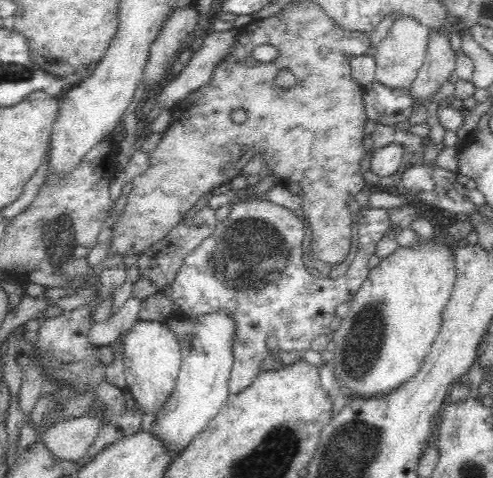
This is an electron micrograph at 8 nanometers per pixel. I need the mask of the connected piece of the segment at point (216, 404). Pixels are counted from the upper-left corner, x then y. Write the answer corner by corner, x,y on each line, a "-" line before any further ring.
225,314
200,316
200,320
195,321
183,321
170,317
166,320
166,324
178,340
182,356
181,368
176,388
172,391
171,397
164,403
163,408
157,412
150,432
153,433
157,440
161,441
164,451
174,460
176,456
188,448
196,436
204,432
229,397
229,375
231,374
234,361
231,351
235,328
233,328
233,320

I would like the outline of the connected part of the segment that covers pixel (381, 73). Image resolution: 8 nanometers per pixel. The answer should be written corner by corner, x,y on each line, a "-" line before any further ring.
413,16
397,18
389,28
387,35
378,43
373,55
376,63
375,80
388,88
409,90
423,65
429,34
430,29
420,24

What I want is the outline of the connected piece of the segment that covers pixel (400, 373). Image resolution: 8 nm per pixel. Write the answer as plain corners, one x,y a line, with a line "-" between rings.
448,237
443,240
442,238
435,238
433,242
422,240
421,246
418,246
415,249
402,248
399,246
396,249
396,252
393,252
390,256
381,258
380,264
370,271
365,283
362,284
362,288
358,289
356,296
354,296
354,298
350,301
352,306
350,306
348,316
342,319
340,327
336,330
336,332
334,332
333,341
335,342
336,349
328,357
335,377
342,385
343,390
347,392
351,398
372,398
384,395
390,391
398,389
407,380
410,380
418,371
420,371
422,364
424,364
424,360
426,360
426,356
430,353
434,339
440,332
443,313
455,286
455,278
457,275
453,255
455,247
456,245
451,244
450,241
448,241

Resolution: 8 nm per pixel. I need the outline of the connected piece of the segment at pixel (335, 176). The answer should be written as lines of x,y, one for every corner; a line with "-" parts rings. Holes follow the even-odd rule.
297,1
297,3
289,3
280,12
274,15
254,20
248,24
239,28
236,32
236,38
234,38
234,44
232,44
232,50
224,56
216,66
214,66
214,72
208,80
208,84
204,84
204,87
198,88
195,92
192,92
188,97
182,99
180,102
176,103
175,106
170,110
170,126
168,126
166,132
162,132
160,136
160,142
158,142
157,147
149,154
148,168
140,176
137,176
131,183
131,192
126,197
126,205
119,216
117,223
113,226
111,242
111,253
113,254
126,254
131,255
134,252
141,253
148,244
160,240
162,236
166,236
172,228
176,226
181,220
184,214
196,206
198,201
202,199
212,188
216,186
221,186
222,184
230,182
234,176
240,174
240,170
246,166
246,162
250,162
256,154
264,154
264,162
270,170
276,180
288,180
294,181
299,184
299,187
303,191
303,199
305,200
303,204
303,209
306,211
305,218
308,222
309,230
312,235
311,249
315,254
315,257
328,263
338,263
342,262
348,256
348,251
350,250
350,234
351,234
351,216
350,209
348,209
347,200
348,198
354,197
360,190
367,189
367,185
364,183
364,178
362,178
362,171
365,169
364,161
368,157
368,154
364,151
364,124
366,124
367,114
363,101
363,88
356,84
356,81
352,79
351,71
351,60
355,56
363,55
366,50
370,47
370,34
360,32
360,31
348,31
344,30
339,24
336,24
326,13
322,7
318,6
316,3
310,1
-
260,45
270,45
274,46
278,50
278,56
267,63
255,60
250,54
256,46
-
282,68
288,69
296,77
296,84
292,88
277,88
274,84
278,72
-
238,108
244,108
248,118
246,122
242,124
234,124
232,122
232,112
238,110

